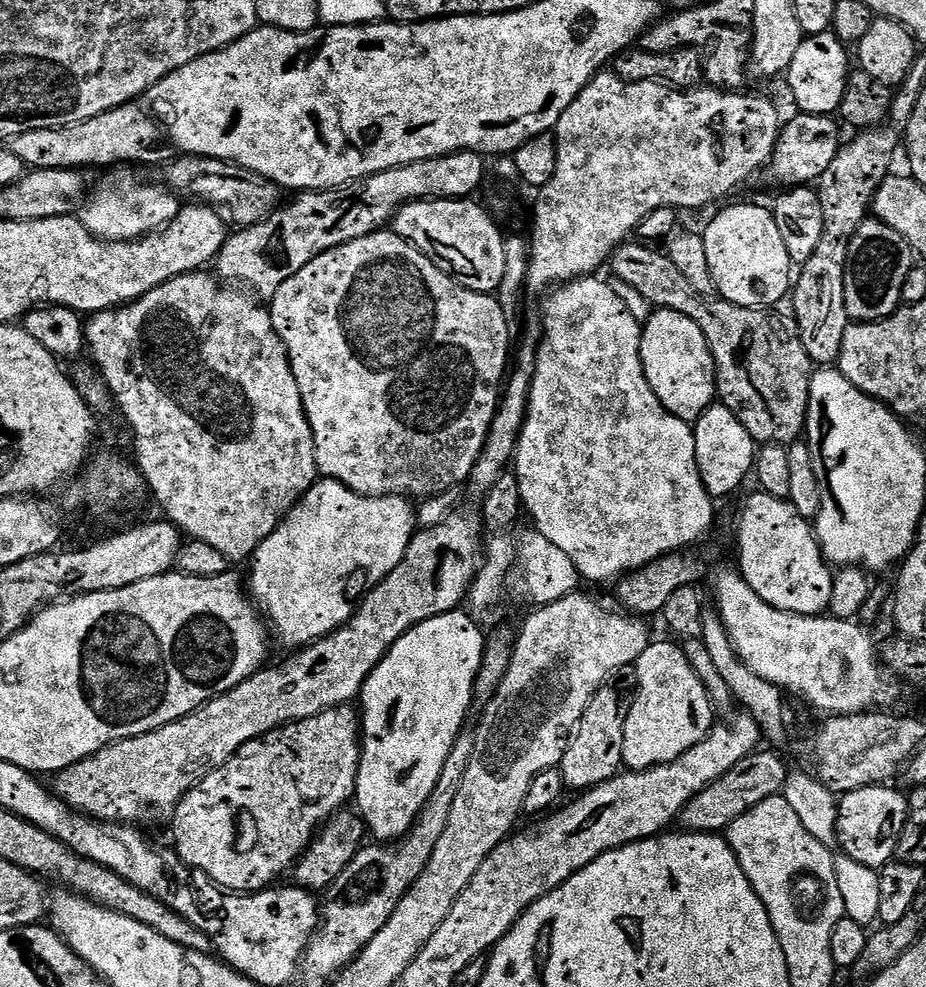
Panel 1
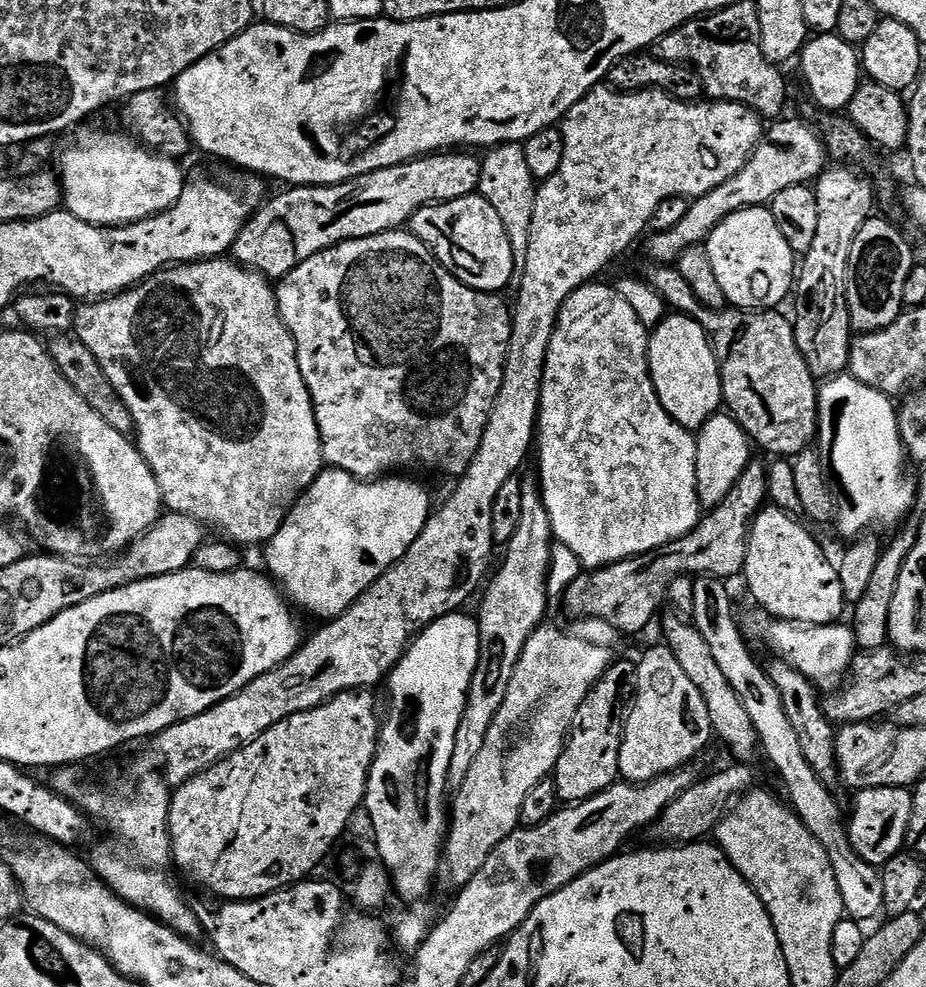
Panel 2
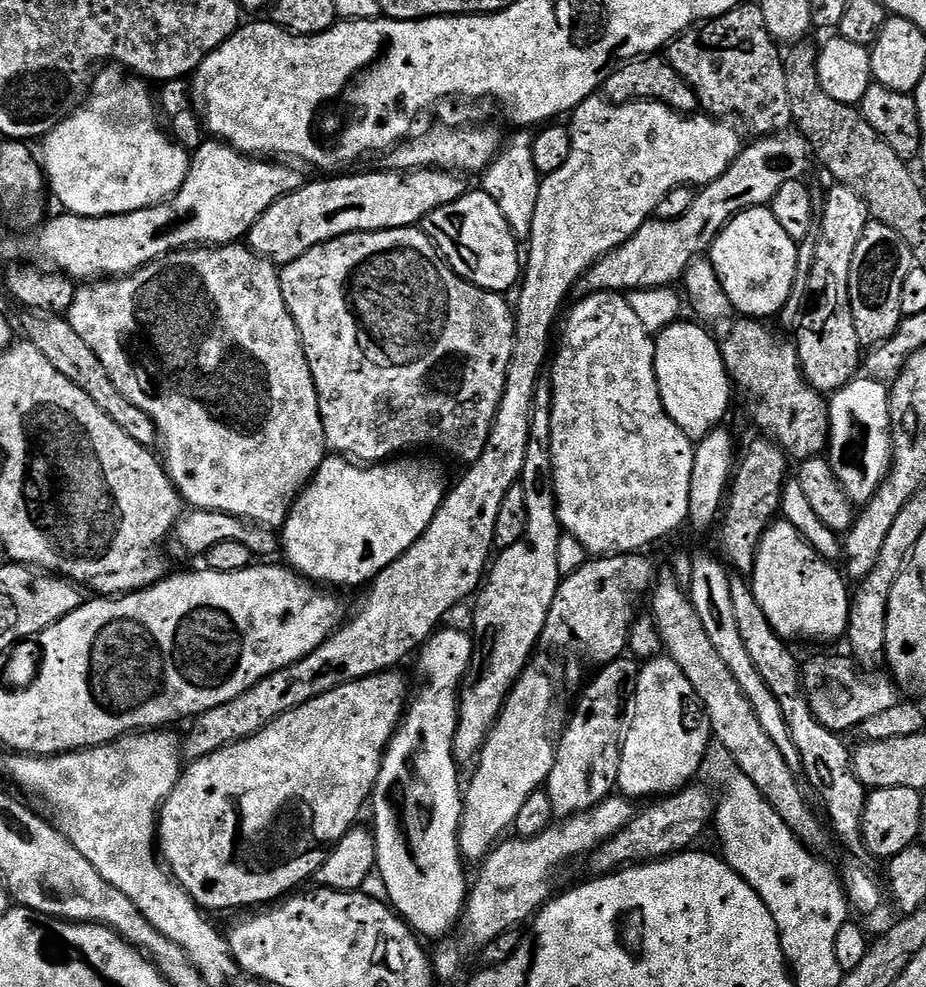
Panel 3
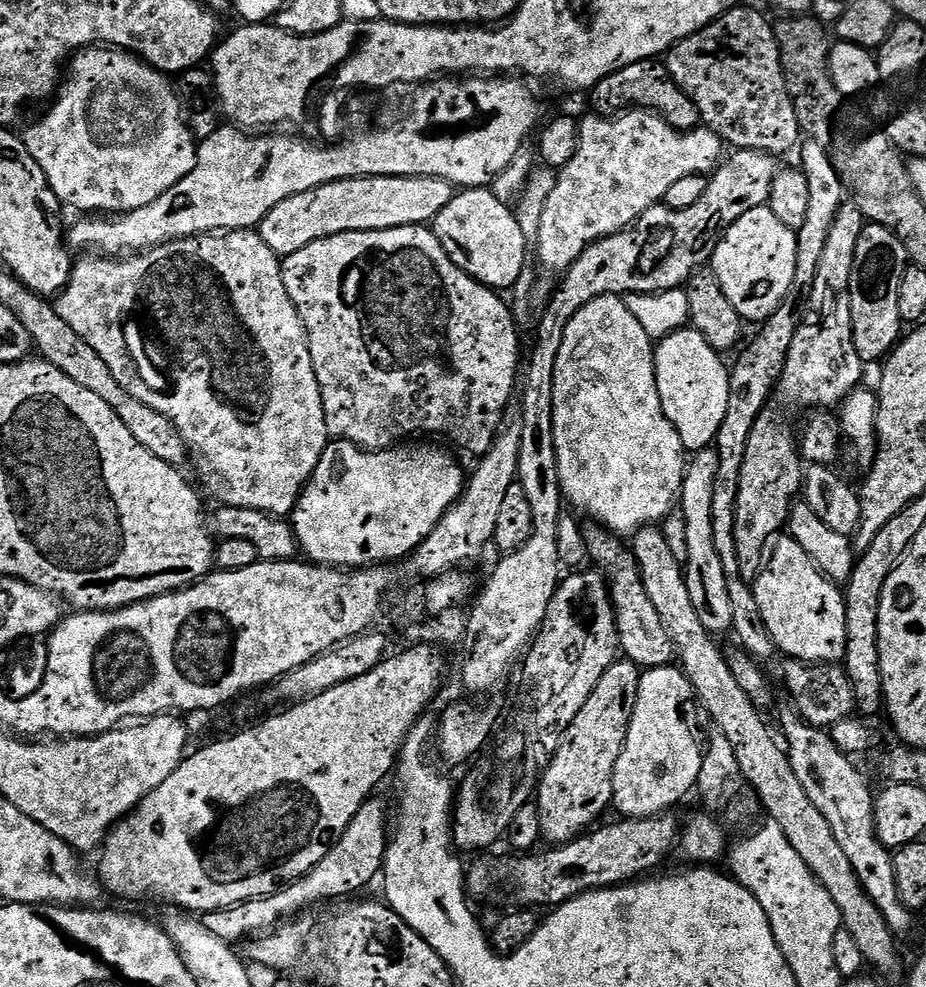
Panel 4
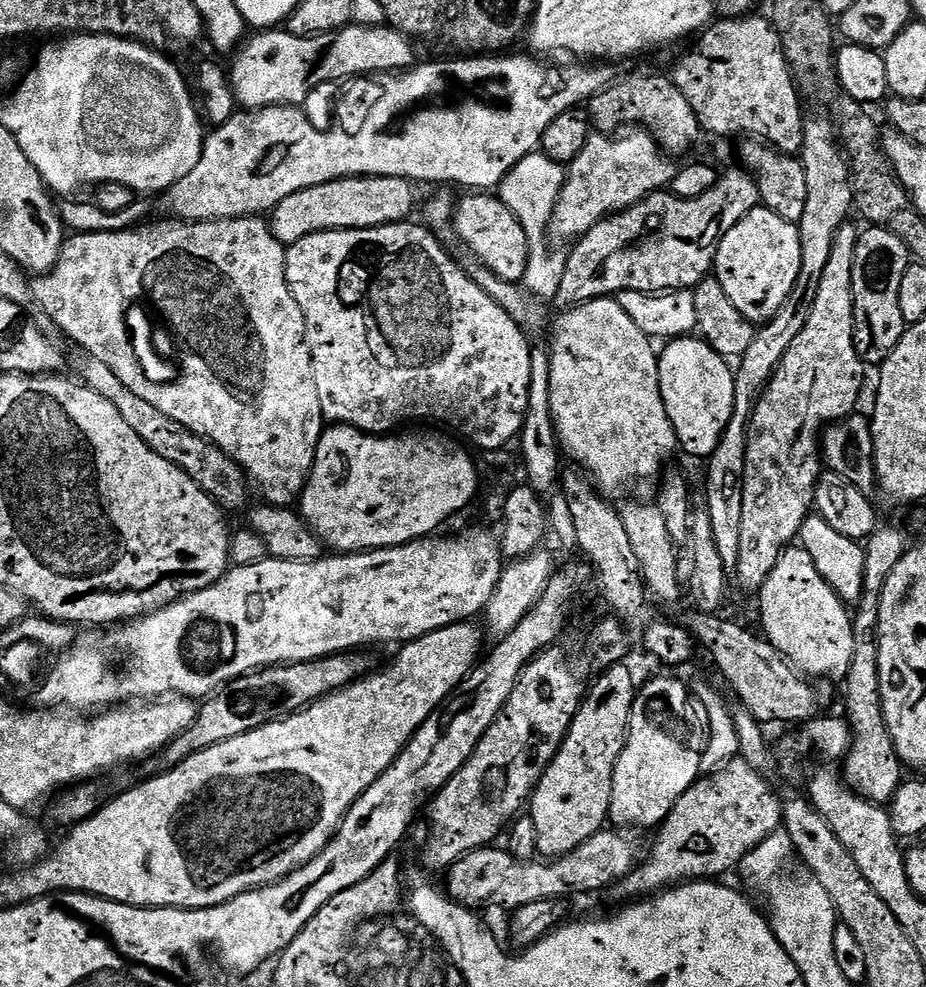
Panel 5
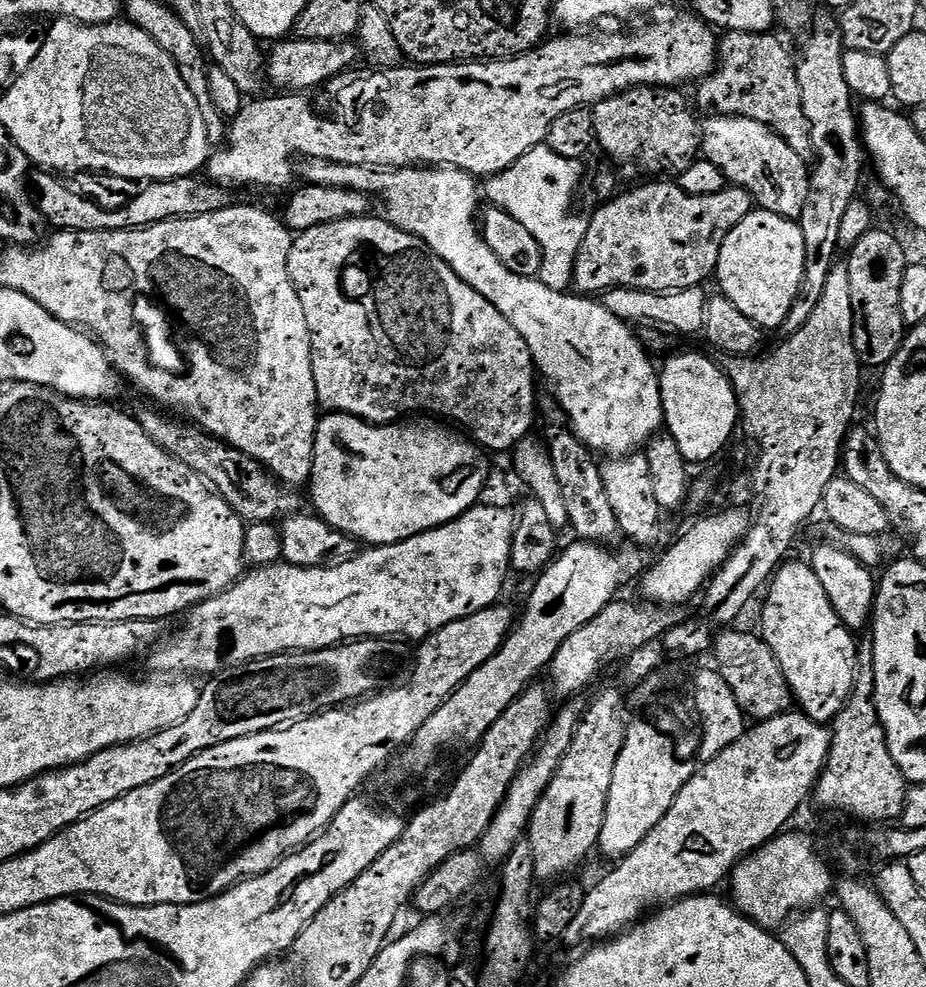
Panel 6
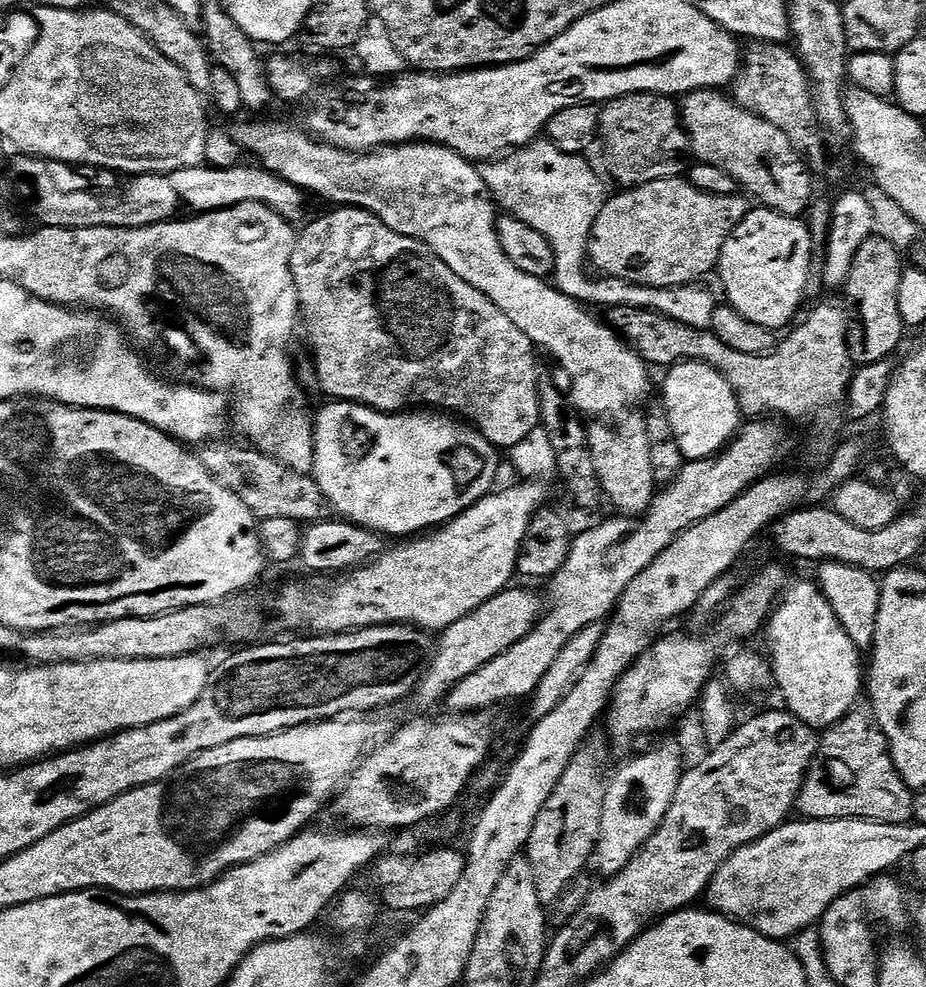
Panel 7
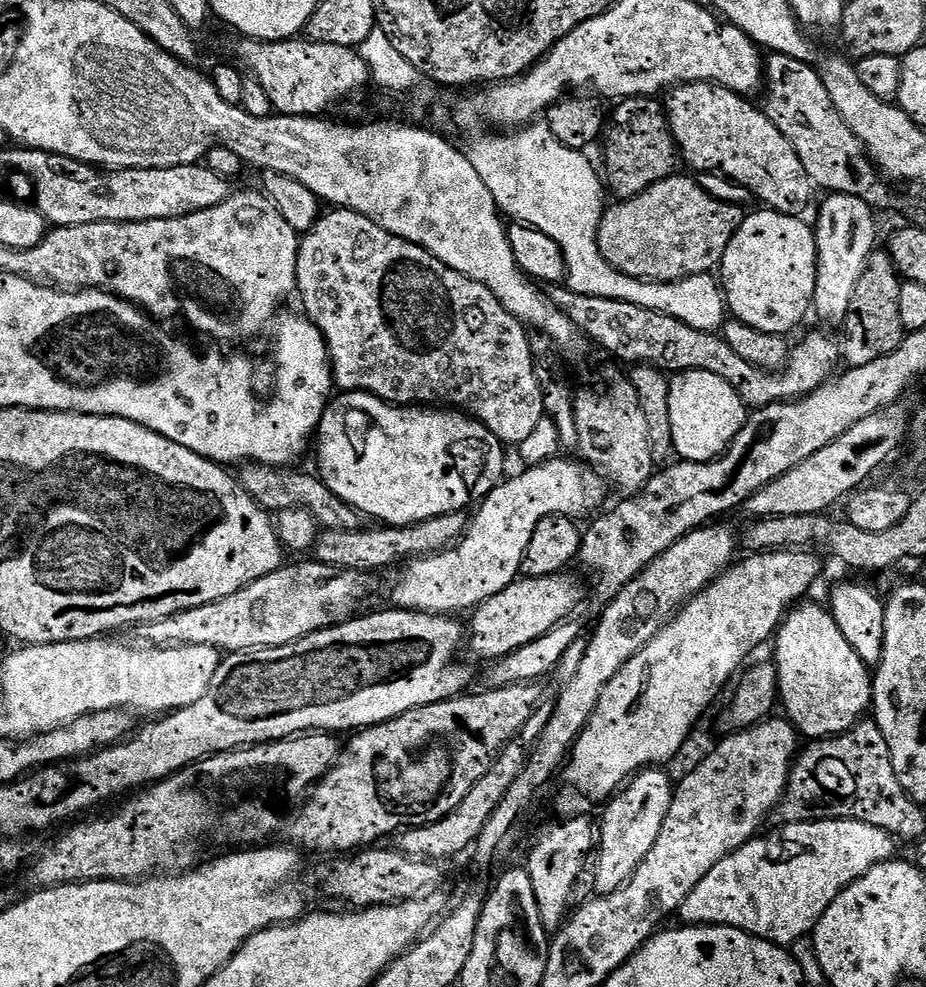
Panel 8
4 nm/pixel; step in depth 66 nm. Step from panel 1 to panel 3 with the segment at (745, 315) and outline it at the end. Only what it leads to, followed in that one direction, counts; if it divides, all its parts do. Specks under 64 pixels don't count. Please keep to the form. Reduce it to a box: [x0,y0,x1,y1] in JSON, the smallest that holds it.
[722,319,828,461]

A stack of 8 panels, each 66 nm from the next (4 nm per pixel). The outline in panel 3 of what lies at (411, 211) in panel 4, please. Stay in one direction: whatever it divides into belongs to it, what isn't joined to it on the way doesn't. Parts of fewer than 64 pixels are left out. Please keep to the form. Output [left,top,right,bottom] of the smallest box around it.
[246,168,466,266]

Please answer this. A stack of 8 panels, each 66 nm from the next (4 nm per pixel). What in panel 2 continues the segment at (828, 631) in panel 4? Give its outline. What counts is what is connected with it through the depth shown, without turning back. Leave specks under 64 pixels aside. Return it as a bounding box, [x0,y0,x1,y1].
[742,506,846,624]

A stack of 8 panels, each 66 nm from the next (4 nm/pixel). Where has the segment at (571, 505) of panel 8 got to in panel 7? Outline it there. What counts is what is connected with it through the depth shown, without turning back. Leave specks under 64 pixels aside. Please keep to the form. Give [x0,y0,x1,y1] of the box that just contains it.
[276,482,545,636]

